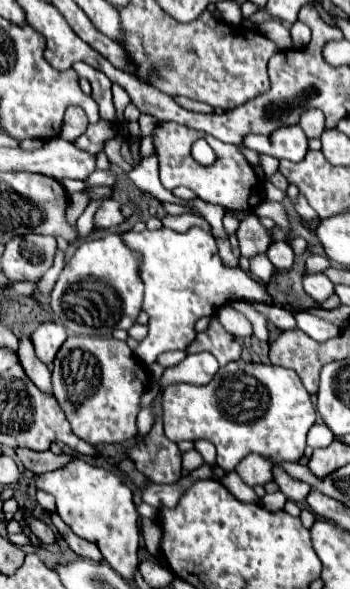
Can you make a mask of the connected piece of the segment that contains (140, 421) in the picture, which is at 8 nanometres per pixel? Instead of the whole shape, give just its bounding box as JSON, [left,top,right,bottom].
[137,406,153,436]

